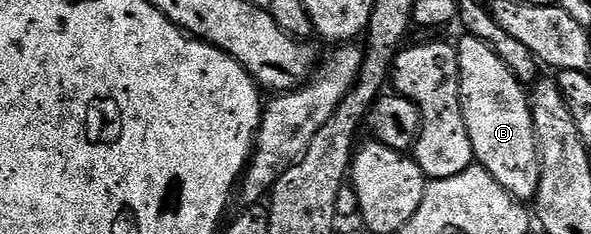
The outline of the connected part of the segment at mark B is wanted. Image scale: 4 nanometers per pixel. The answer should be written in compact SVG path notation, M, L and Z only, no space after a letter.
M467 34L461 37L460 44L455 45L460 71L460 105L475 163L488 171L517 200L531 201L540 185L540 154L536 146L529 93L489 44Z

